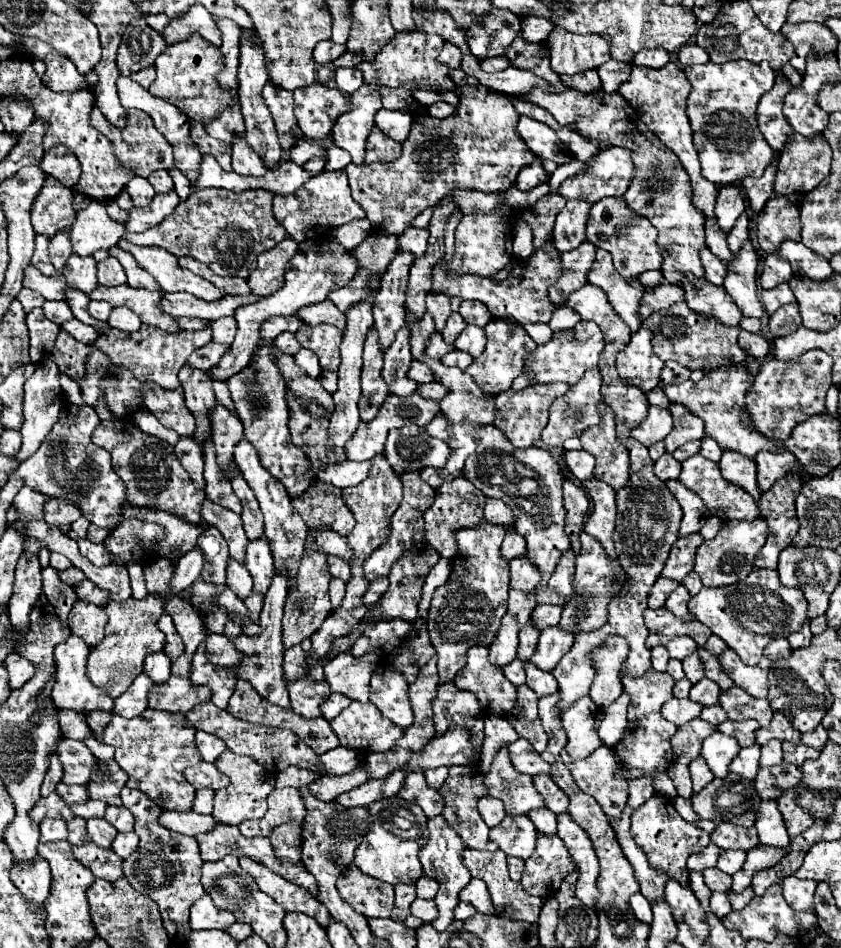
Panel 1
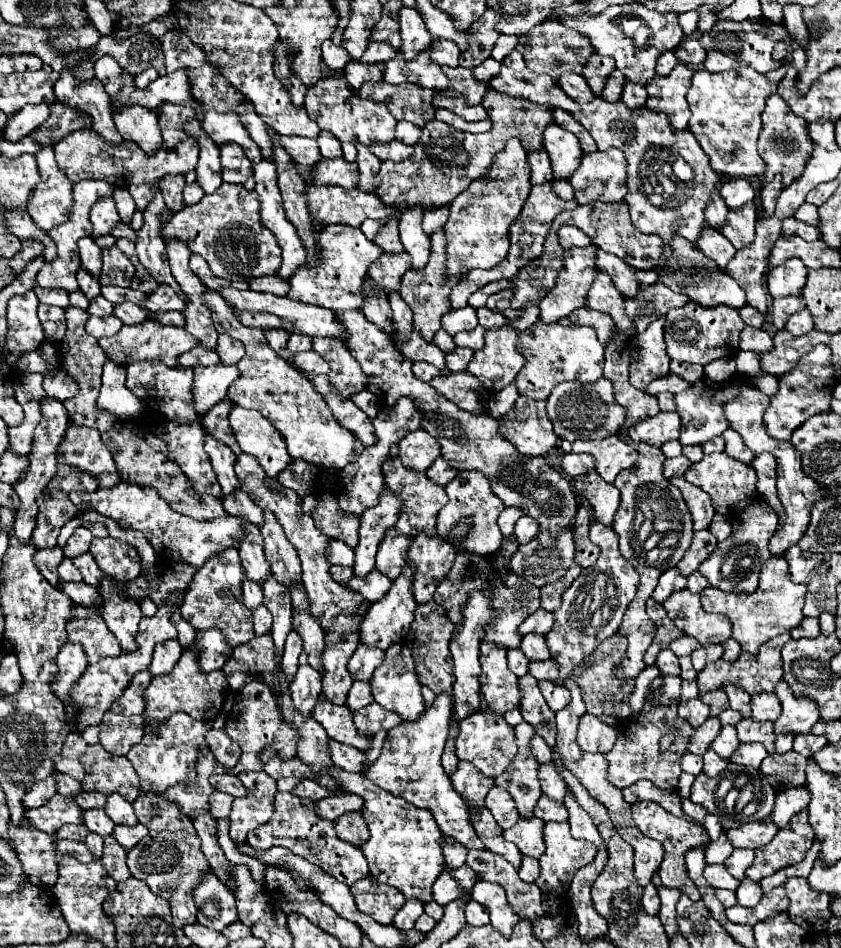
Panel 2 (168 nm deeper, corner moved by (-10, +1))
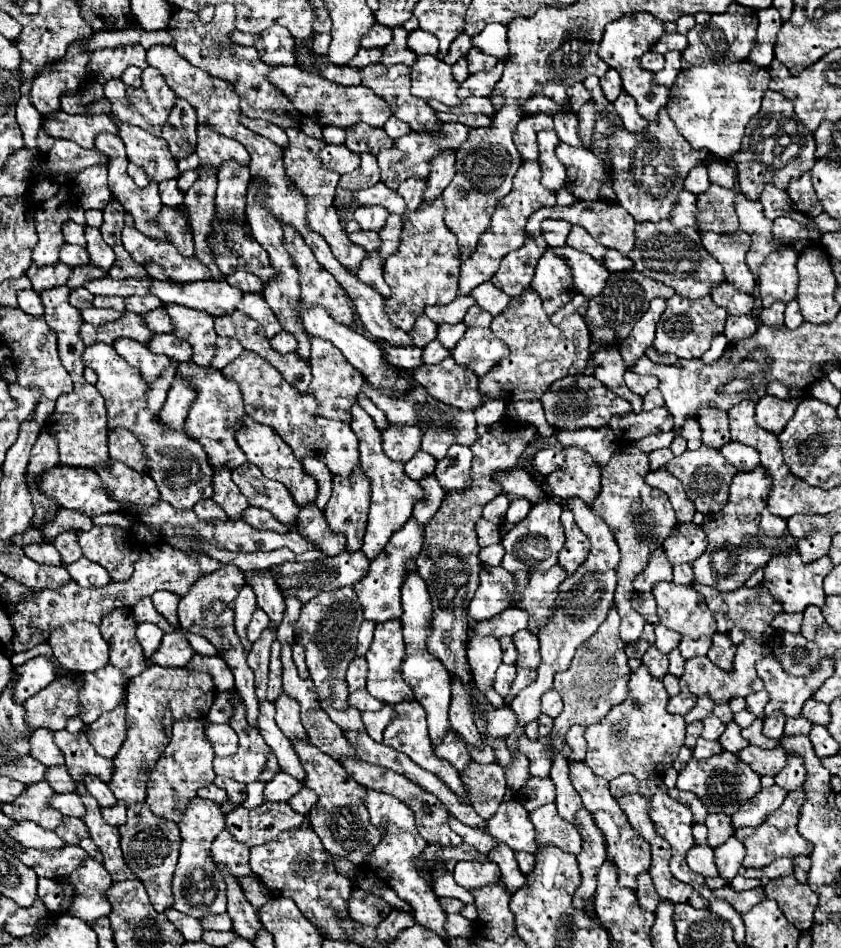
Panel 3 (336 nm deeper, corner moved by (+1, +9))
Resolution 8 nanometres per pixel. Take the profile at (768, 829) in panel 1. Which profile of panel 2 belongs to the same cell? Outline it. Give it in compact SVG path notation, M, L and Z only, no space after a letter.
M788 788L776 796L776 806L772 812L772 820L778 828L788 826L790 818L808 806L808 788Z

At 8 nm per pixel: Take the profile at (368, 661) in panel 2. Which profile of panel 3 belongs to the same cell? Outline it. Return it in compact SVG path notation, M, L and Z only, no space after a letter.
M369 622L361 624L361 630L359 630L359 636L357 636L355 656L365 656L367 654L367 650L371 648L371 642L373 642L373 630L375 630L375 624L369 624Z

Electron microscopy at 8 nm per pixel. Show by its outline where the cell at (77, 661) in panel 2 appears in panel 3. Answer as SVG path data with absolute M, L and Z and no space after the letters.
M49 656L31 658L29 662L21 664L21 672L17 678L17 690L13 692L13 696L17 696L17 702L23 704L29 696L33 696L41 688L45 688L45 684L49 684L53 680L53 676L57 676L53 658L49 658Z

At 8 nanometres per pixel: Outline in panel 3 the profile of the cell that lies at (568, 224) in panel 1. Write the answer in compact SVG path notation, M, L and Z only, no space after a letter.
M543 220L541 232L549 246L559 248L559 246L565 246L565 240L571 232L571 224L565 220Z

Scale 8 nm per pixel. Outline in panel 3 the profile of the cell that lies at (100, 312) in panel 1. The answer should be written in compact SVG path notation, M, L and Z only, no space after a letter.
M77 288L77 292L71 292L71 296L69 296L69 302L77 308L77 310L81 310L81 308L91 308L93 306L93 294L87 290L87 288Z

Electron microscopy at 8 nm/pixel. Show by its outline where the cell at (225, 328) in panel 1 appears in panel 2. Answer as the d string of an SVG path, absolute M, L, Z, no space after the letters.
M224 334L218 338L216 352L218 352L222 364L238 364L238 360L244 356L244 344L240 344L238 340L232 340L230 336Z

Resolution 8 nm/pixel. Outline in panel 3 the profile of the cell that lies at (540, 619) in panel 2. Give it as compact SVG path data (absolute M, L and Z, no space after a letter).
M509 608L509 612L501 612L501 616L495 616L493 620L485 620L485 624L473 624L473 630L477 634L489 634L495 638L501 636L513 636L517 630L527 628L529 614L521 608Z

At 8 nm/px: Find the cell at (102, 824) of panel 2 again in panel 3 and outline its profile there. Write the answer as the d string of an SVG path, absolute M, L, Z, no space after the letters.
M71 792L71 794L55 794L51 802L53 802L53 808L57 808L63 816L77 816L77 818L85 816L83 800L75 792Z

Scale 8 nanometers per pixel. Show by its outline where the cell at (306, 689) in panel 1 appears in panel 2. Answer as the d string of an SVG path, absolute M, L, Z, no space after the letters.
M318 700L312 718L324 726L332 740L348 744L360 752L368 752L372 748L372 736L360 736L360 732L356 732L356 726L352 724L352 712L346 706Z

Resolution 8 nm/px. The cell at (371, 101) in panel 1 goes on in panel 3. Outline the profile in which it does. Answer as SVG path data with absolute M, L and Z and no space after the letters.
M361 152L361 166L353 174L343 174L337 184L337 194L335 194L337 208L353 206L353 200L349 200L349 192L371 188L377 182L379 182L379 166L375 156L369 152Z

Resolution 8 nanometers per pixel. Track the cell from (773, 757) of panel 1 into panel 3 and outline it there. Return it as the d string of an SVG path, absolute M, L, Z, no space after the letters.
M775 712L773 716L765 716L763 734L765 734L767 738L781 740L781 736L783 736L783 726L785 726L785 716L781 716L781 712Z

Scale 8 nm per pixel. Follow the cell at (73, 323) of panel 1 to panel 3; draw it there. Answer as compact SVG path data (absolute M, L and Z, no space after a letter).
M85 308L85 312L81 312L83 320L87 324L93 324L93 326L103 326L107 322L113 322L117 320L117 316L121 316L119 312L113 312L113 310L105 310L105 308Z

